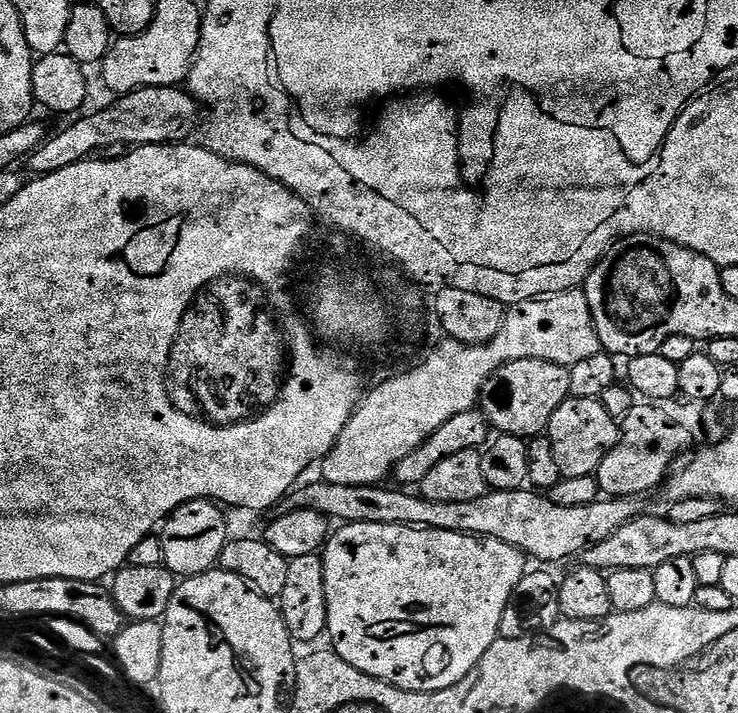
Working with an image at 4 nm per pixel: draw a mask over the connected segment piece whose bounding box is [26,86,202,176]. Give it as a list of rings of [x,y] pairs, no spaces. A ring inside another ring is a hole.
[[[173,86],[171,88],[140,88],[136,92],[131,92],[130,94],[126,94],[125,96],[113,99],[113,104],[109,106],[109,108],[104,108],[101,112],[92,112],[89,116],[81,115],[79,118],[81,120],[76,120],[73,122],[69,128],[64,128],[60,133],[49,135],[48,139],[44,141],[43,144],[40,145],[39,148],[36,149],[35,152],[32,153],[31,156],[27,157],[26,164],[29,164],[30,167],[33,168],[33,173],[36,176],[49,176],[51,172],[57,172],[58,170],[62,170],[66,166],[74,166],[78,162],[82,162],[83,160],[89,159],[93,154],[100,154],[103,148],[116,148],[119,144],[125,144],[125,149],[131,150],[134,148],[145,148],[148,144],[179,144],[181,142],[187,141],[189,139],[188,136],[192,131],[196,128],[196,123],[200,120],[200,112],[202,113],[201,105],[198,103],[195,96],[192,95],[191,92],[185,90],[180,86]]]

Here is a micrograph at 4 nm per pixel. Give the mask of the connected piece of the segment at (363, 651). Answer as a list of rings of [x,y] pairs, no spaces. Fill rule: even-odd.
[[[347,522],[329,535],[323,549],[322,559],[326,574],[326,614],[328,615],[327,639],[332,639],[331,651],[339,656],[345,664],[356,668],[357,672],[373,680],[384,680],[407,692],[437,692],[454,686],[490,650],[490,646],[500,635],[502,610],[506,610],[506,602],[514,594],[518,582],[526,574],[526,557],[514,546],[489,536],[467,536],[450,530],[434,530],[433,528],[411,528],[401,524],[379,524],[378,522]]]

